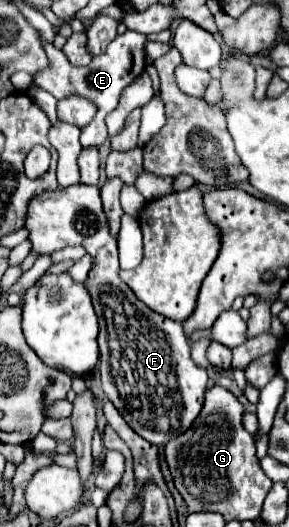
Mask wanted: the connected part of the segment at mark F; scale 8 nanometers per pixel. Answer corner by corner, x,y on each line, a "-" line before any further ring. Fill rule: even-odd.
73,184
34,197
29,202
25,226
31,232
29,240
33,242
33,250
39,254
51,254
65,246
83,246
93,258
85,288
91,294
99,330
107,330
109,336
101,340
101,382
103,392
125,422
131,426
131,420
143,420
143,436
153,436
153,444
157,446
163,446
175,434
183,434
203,406
207,370
193,362
191,346
181,324
147,308
119,278
117,236
111,234
99,188
-
131,390
141,394
131,396
-
155,392
159,392
159,406

